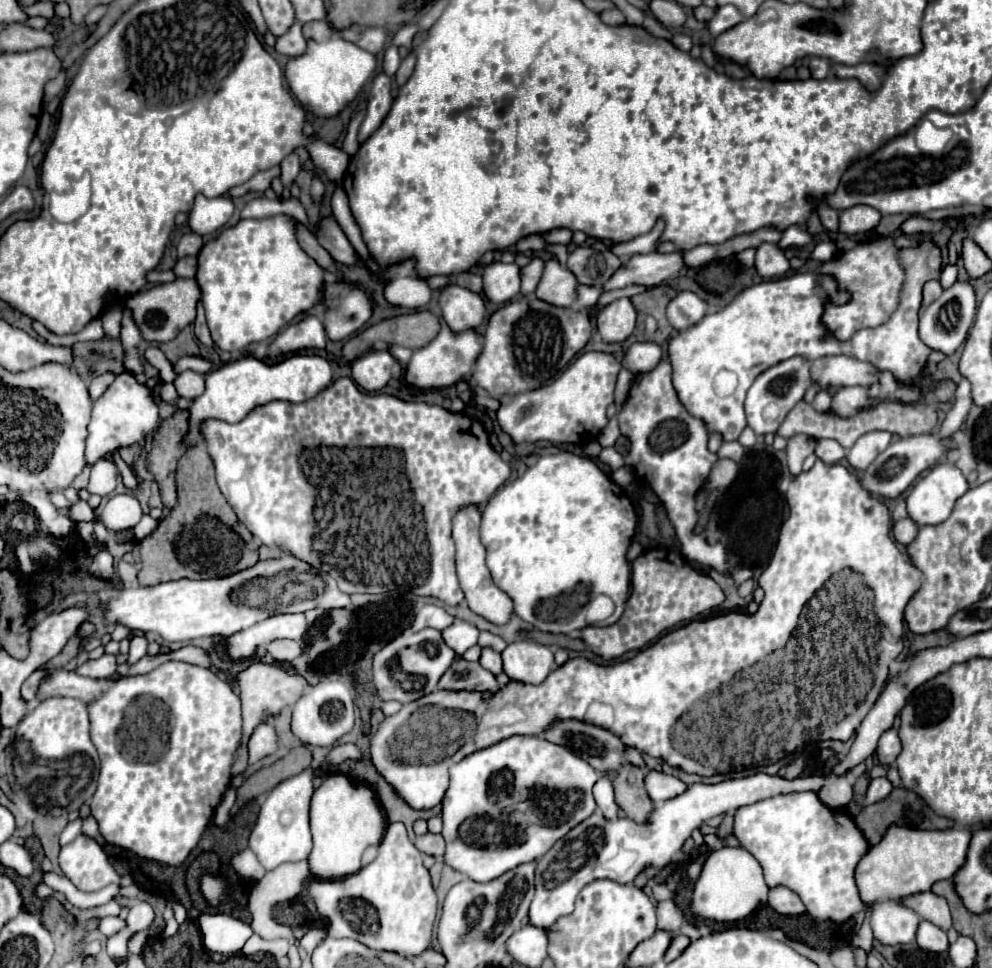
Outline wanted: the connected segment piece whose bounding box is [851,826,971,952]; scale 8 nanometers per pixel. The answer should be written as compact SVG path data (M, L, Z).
M889 826L885 838L871 846L861 858L855 870L855 882L861 900L867 904L865 920L851 939L854 947L866 952L872 949L873 932L870 926L871 908L879 900L901 900L919 892L927 892L937 880L951 878L965 862L965 852L971 840L969 828L947 828L947 830L913 830L905 826Z

